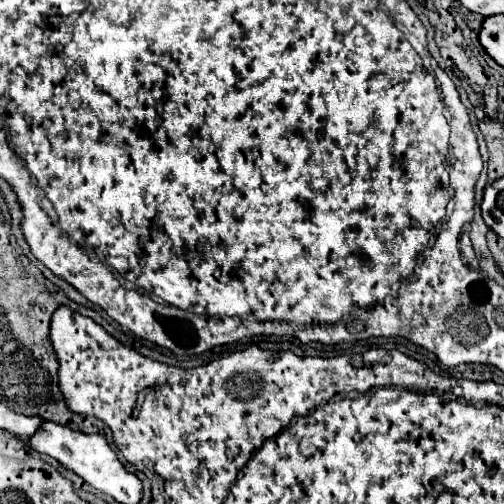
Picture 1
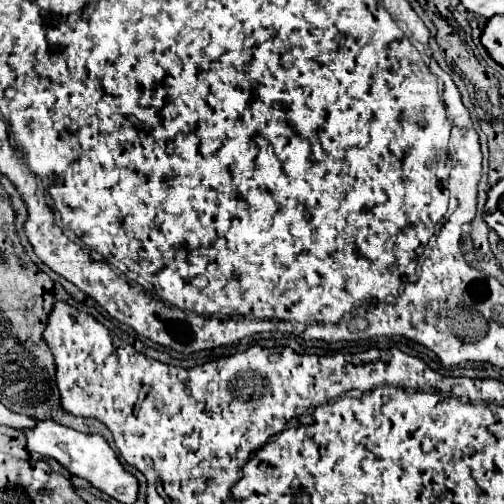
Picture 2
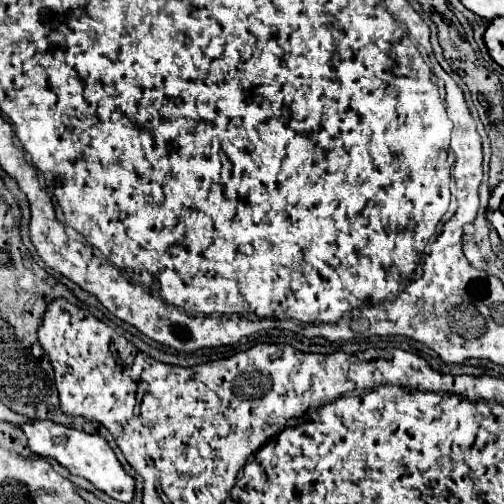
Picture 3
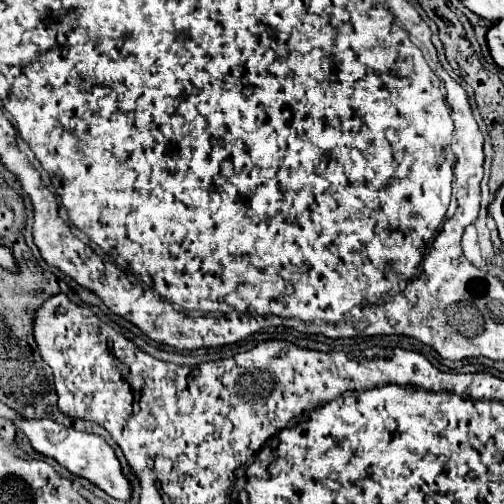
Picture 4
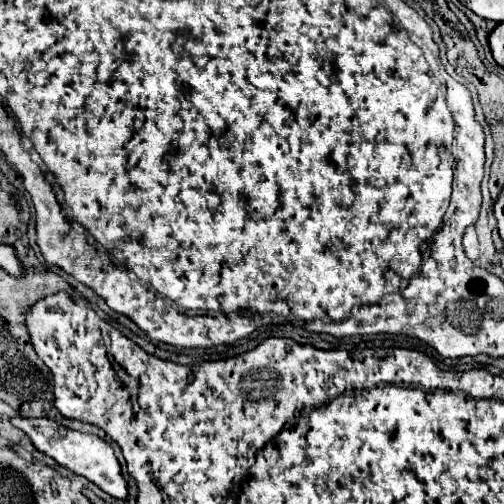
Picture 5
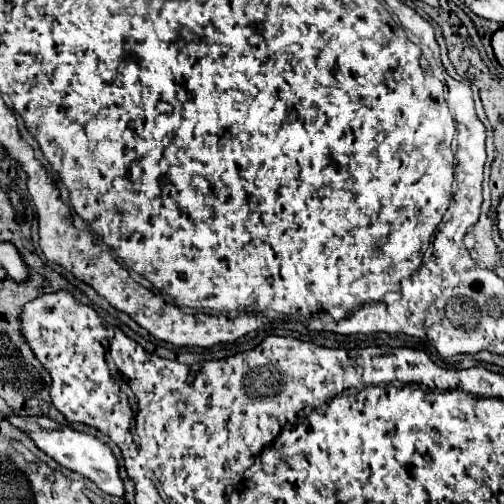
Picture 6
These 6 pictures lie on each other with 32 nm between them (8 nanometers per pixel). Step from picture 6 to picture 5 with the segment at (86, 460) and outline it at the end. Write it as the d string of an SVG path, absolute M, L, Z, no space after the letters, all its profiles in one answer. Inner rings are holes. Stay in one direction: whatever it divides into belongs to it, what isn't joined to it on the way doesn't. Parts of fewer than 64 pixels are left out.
M16 416L16 418L12 418L12 424L16 428L20 428L32 440L36 450L40 450L42 454L54 458L60 466L68 468L70 472L74 472L78 476L88 478L90 482L94 482L100 490L104 490L112 498L118 498L118 500L128 498L128 484L122 476L120 462L114 456L112 446L106 444L100 436L76 432L76 430L70 430L70 428L66 428L66 436L60 436L60 432L64 432L64 428L60 424L56 424L54 420L48 420L48 418L22 418L22 416Z

